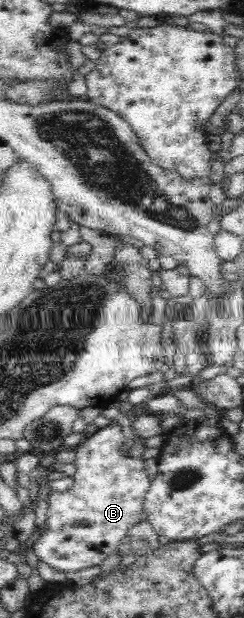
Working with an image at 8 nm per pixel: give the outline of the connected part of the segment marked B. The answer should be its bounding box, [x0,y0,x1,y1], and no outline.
[34,421,151,572]

